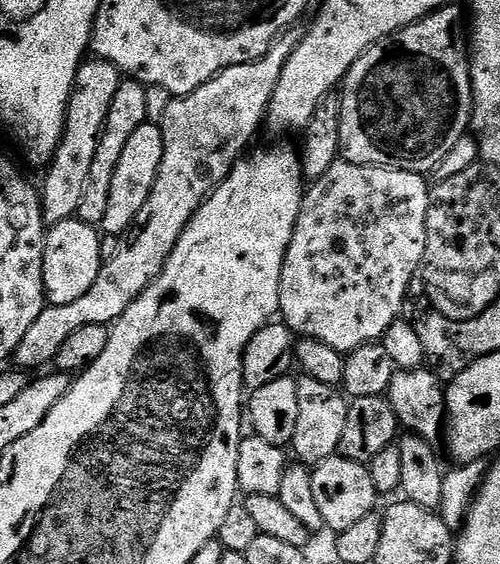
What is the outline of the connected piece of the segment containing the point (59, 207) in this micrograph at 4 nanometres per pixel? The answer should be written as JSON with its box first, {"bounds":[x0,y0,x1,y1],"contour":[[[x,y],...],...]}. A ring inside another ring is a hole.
{"bounds":[41,56,120,223],"contour":[[[91,56],[80,65],[71,98],[67,101],[63,136],[55,149],[53,161],[50,163],[52,166],[47,170],[47,179],[41,185],[43,216],[48,223],[66,222],[76,213],[75,209],[83,198],[83,185],[91,174],[91,165],[97,159],[99,135],[103,133],[103,125],[107,122],[109,104],[113,104],[113,96],[117,96],[120,81],[119,69],[104,58]]]}

